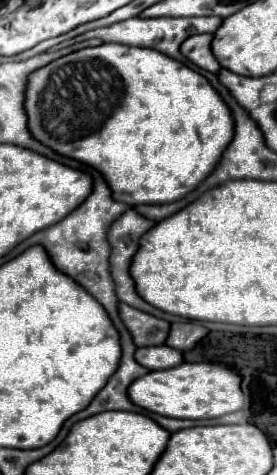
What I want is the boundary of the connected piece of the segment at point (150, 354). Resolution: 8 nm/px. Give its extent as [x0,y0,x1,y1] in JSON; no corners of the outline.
[135,346,183,370]

